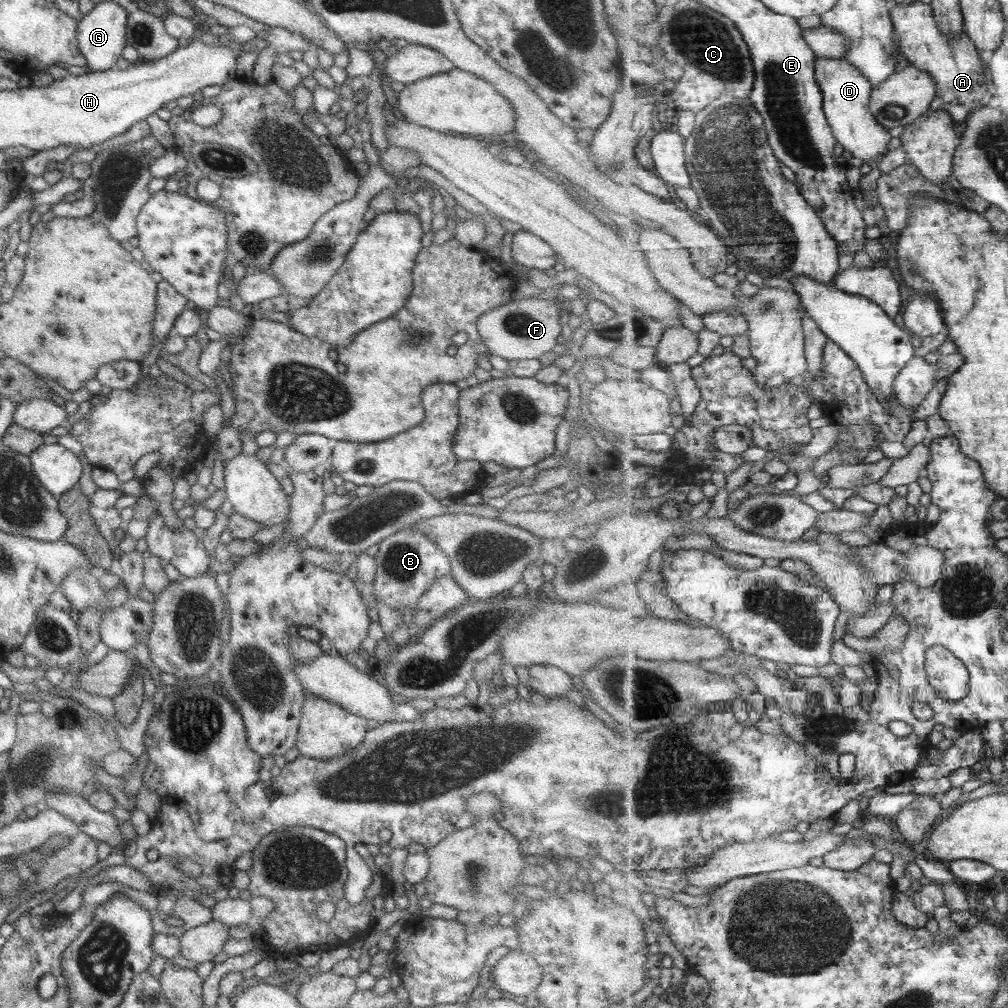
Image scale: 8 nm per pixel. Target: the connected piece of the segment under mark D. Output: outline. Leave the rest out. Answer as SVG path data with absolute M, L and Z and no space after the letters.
M823 57L816 58L816 79L824 93L824 111L826 116L829 117L829 124L832 125L832 131L837 140L844 145L853 157L868 159L881 156L878 159L878 164L881 164L882 158L889 152L887 150L889 150L891 134L889 133L889 128L885 128L876 119L876 116L873 116L870 108L874 88L872 80L865 76L857 65L847 59L828 59Z

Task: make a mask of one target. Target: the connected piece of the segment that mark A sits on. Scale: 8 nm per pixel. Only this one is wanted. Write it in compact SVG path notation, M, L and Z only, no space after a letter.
M915 1L911 4L896 5L891 10L891 17L894 24L894 30L901 39L902 49L906 54L910 64L913 64L925 72L931 73L933 80L936 80L937 92L932 102L931 111L946 110L951 113L957 124L957 130L962 137L966 129L966 118L976 109L985 105L995 104L995 91L991 82L987 82L986 74L989 70L984 67L985 57L982 57L976 44L967 36L967 33L958 37L946 37L938 22L935 20L931 4Z

